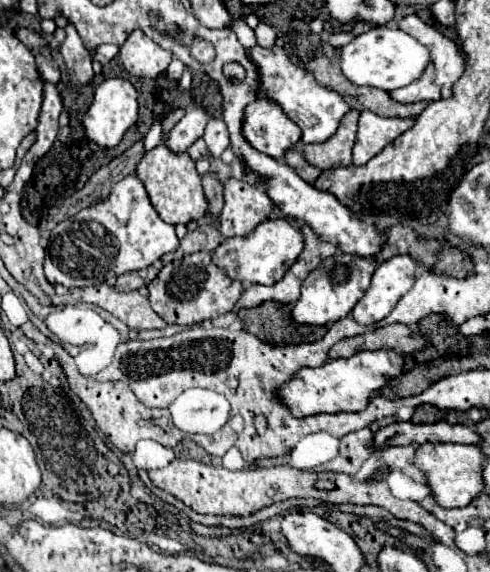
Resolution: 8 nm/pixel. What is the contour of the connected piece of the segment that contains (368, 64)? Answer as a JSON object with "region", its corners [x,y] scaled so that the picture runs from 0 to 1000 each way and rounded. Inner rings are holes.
{"region":[[[769,47],[757,51],[733,65],[724,65],[716,75],[688,86],[696,121],[704,135],[724,149],[753,149],[769,156],[814,156],[835,149],[839,142],[855,138],[855,131],[867,124],[876,110],[876,89],[839,61],[822,58],[810,47]]]}

